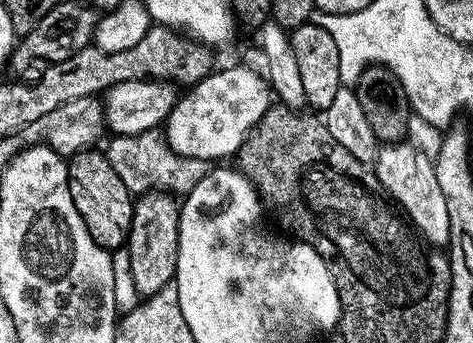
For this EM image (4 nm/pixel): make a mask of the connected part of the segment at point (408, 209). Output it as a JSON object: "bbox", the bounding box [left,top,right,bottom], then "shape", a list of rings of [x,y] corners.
{"bbox":[375,143,448,246],"shape":[[[385,143],[377,150],[375,172],[379,183],[384,187],[390,198],[403,210],[404,216],[411,222],[414,230],[430,246],[448,246],[447,199],[443,199],[439,179],[435,179],[431,158],[423,155],[415,146],[408,143]]]}

